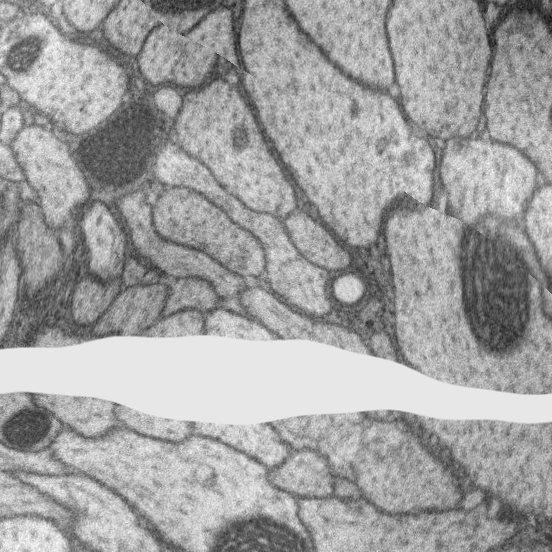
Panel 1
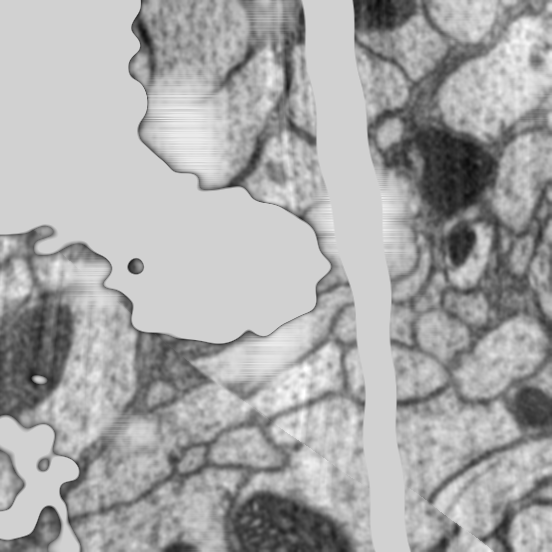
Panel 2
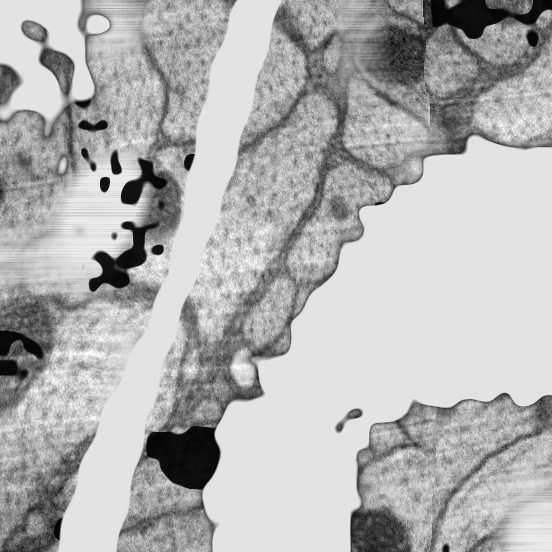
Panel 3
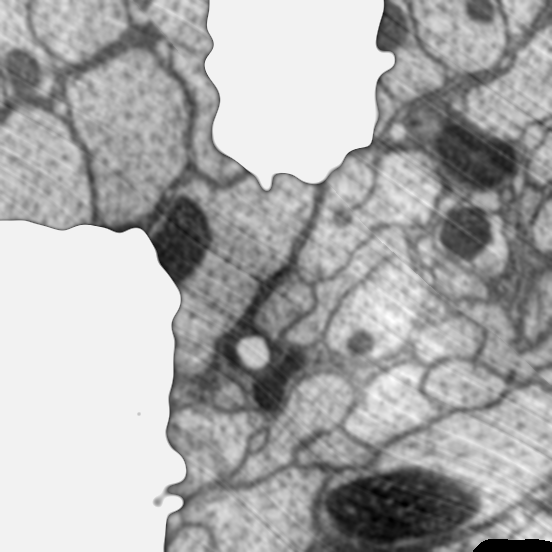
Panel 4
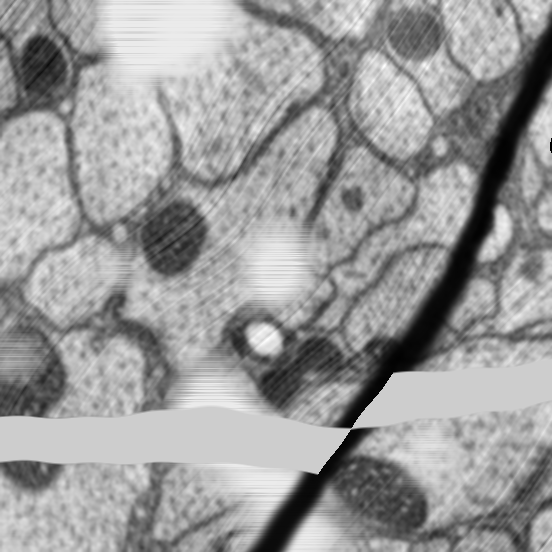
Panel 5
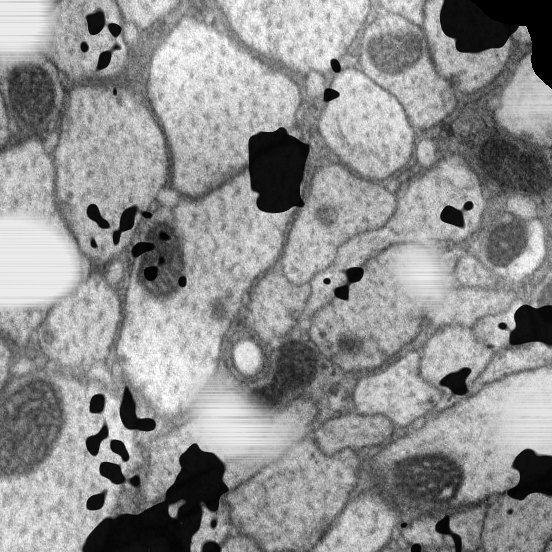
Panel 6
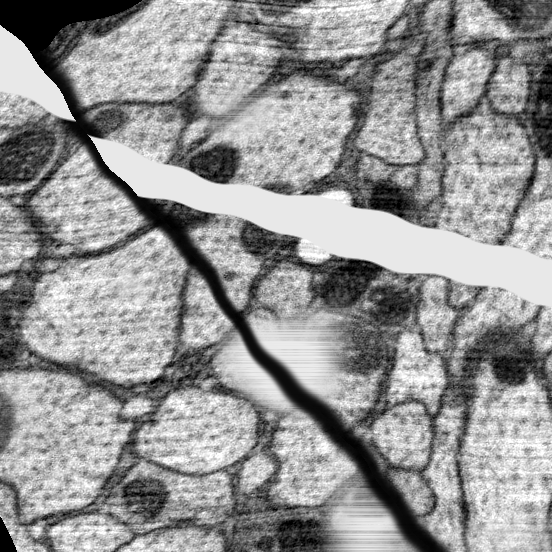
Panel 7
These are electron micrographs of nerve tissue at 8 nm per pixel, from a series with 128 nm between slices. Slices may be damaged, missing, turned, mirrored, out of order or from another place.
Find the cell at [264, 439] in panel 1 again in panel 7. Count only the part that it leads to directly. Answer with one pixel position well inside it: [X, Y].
[417, 377]

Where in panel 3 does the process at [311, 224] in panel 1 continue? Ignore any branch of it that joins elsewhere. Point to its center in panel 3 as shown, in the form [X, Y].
[272, 315]

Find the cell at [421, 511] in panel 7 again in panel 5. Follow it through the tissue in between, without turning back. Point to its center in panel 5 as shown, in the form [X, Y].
[469, 298]

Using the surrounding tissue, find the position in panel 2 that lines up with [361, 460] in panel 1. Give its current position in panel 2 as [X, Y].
[159, 444]

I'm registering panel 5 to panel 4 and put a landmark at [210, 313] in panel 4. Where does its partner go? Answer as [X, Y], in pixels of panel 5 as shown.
[210, 292]

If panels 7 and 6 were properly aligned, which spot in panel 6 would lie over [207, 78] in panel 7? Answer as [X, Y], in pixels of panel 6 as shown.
[80, 316]

